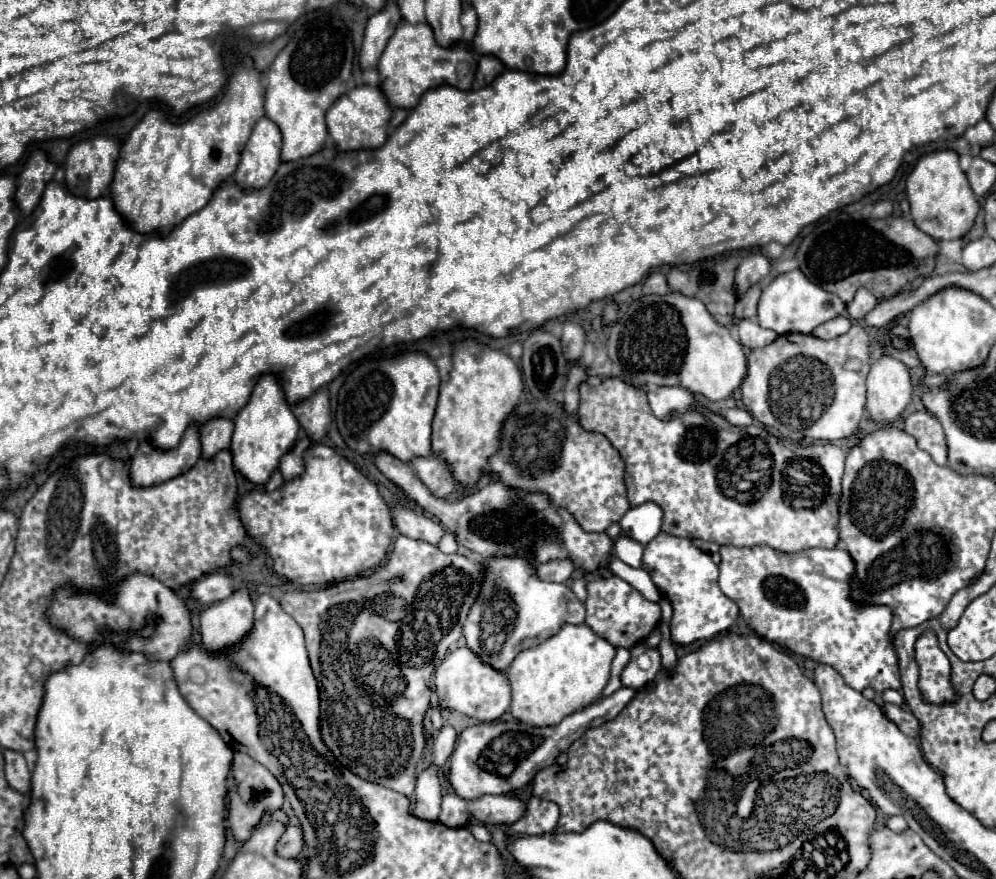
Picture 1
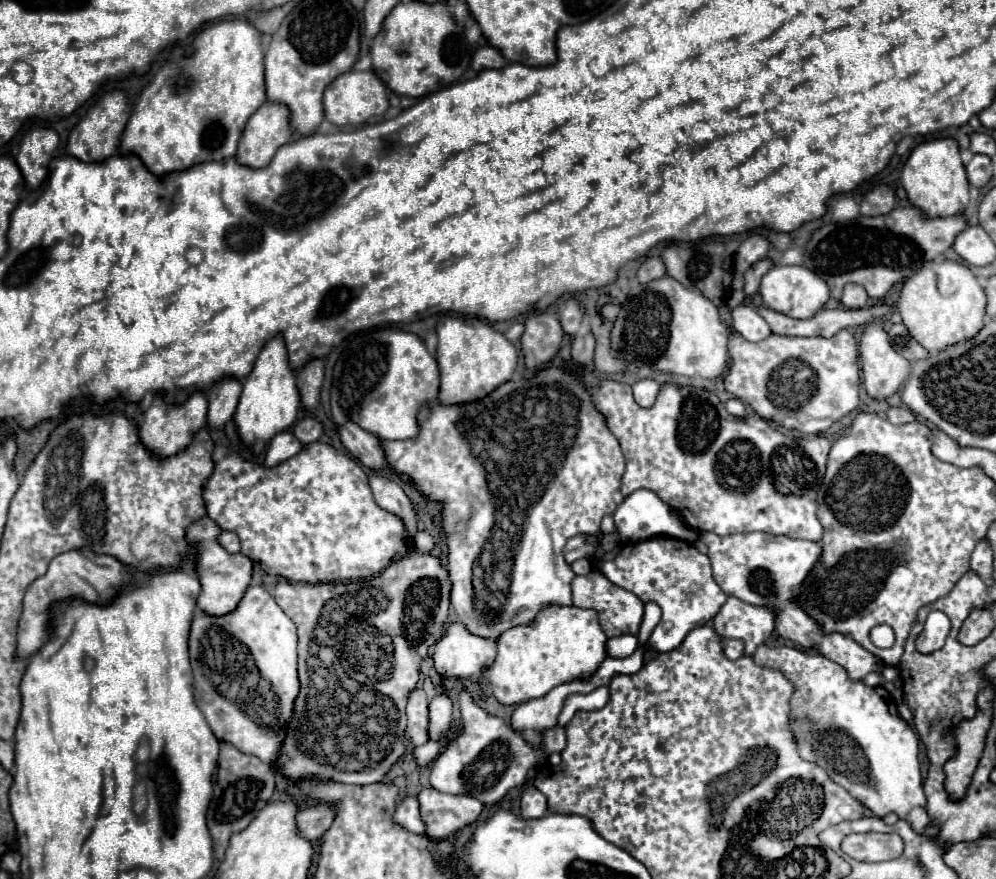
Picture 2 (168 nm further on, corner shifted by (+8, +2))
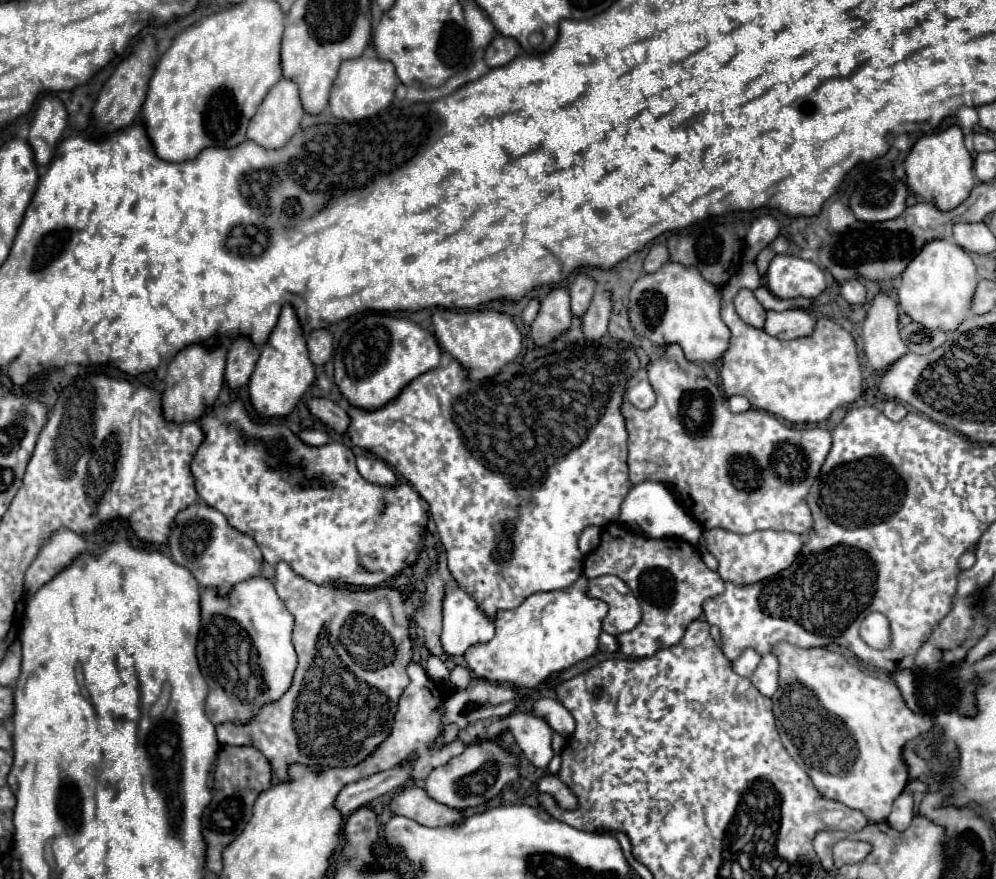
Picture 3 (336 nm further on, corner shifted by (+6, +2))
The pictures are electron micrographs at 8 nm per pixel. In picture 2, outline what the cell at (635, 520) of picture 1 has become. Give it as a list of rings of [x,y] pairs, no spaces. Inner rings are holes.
[[[635,490],[631,496],[627,496],[621,502],[621,506],[615,510],[613,518],[615,518],[615,526],[617,526],[617,532],[623,542],[639,542],[639,540],[653,538],[653,536],[671,536],[671,538],[679,538],[679,540],[687,540],[687,542],[697,540],[697,532],[691,530],[689,526],[685,526],[685,522],[677,516],[677,512],[673,508],[669,508],[651,490]]]

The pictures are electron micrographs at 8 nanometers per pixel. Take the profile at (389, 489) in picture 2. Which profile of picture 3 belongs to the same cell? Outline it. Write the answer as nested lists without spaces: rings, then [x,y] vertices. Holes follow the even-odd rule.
[[[357,456],[357,470],[365,480],[373,484],[397,484],[395,472],[379,458]]]

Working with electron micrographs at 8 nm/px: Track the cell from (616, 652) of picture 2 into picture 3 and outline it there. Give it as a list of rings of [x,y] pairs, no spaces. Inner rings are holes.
[[[601,632],[601,636],[599,636],[599,650],[601,652],[617,652],[617,648],[619,648],[617,638],[607,634],[607,632]]]

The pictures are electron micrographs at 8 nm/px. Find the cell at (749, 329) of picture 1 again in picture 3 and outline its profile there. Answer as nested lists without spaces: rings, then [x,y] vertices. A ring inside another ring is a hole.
[[[743,288],[743,290],[737,292],[737,296],[735,296],[735,310],[737,310],[737,314],[741,316],[743,322],[747,322],[747,324],[751,324],[755,328],[763,328],[767,312],[757,302],[757,298],[755,298],[755,294],[751,290]]]

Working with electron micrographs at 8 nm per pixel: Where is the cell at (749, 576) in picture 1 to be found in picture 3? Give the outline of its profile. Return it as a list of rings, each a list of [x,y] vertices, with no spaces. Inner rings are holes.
[[[723,528],[705,530],[705,540],[709,552],[719,562],[719,576],[723,580],[735,582],[735,584],[753,584],[759,582],[771,574],[777,574],[779,570],[785,570],[793,564],[795,556],[799,554],[803,546],[803,538],[799,534],[791,532],[777,532],[777,530],[761,530],[753,534],[735,534]]]

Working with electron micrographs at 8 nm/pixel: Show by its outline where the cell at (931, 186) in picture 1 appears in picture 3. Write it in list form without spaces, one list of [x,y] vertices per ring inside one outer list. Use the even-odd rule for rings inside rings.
[[[949,126],[935,134],[921,136],[905,158],[907,186],[915,194],[933,202],[939,210],[951,210],[959,206],[975,186],[973,158],[963,144],[963,132],[959,126]]]

